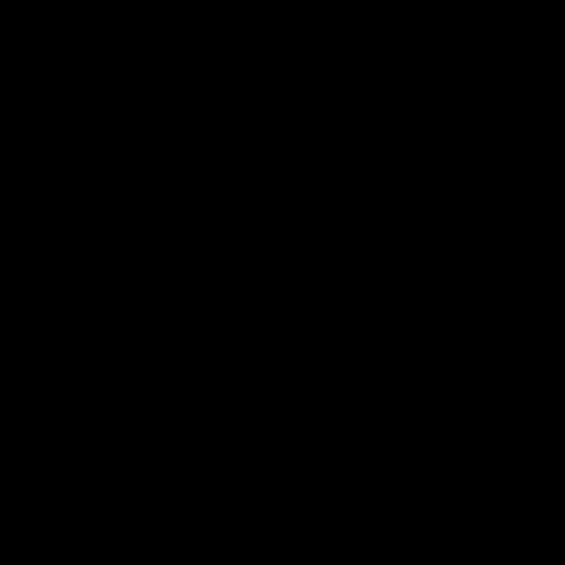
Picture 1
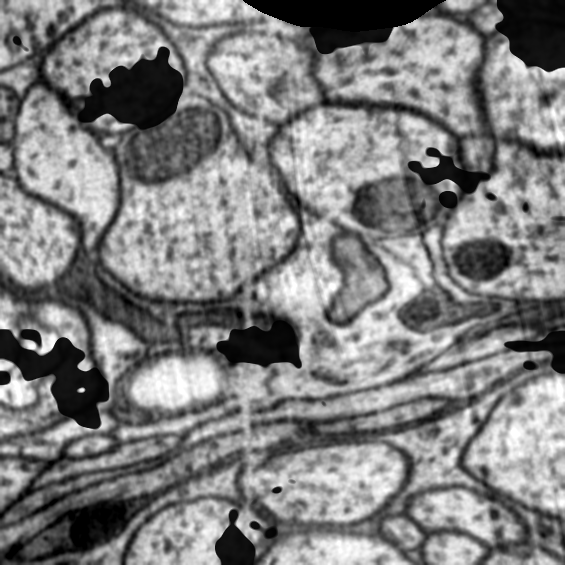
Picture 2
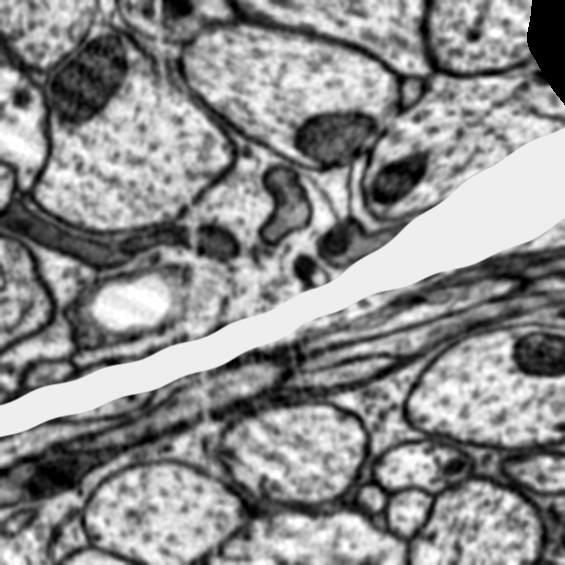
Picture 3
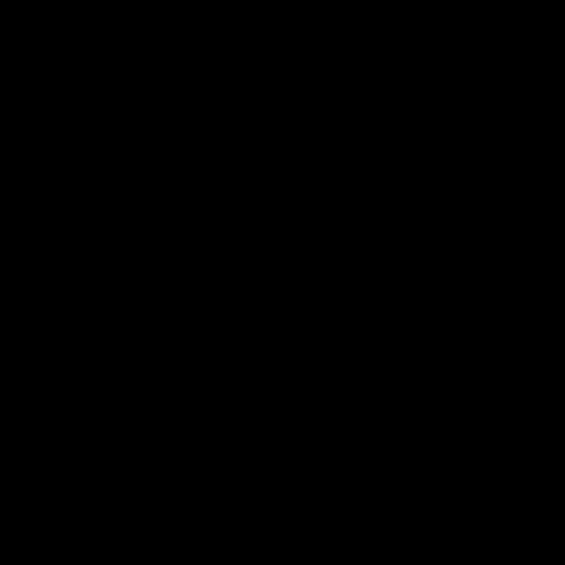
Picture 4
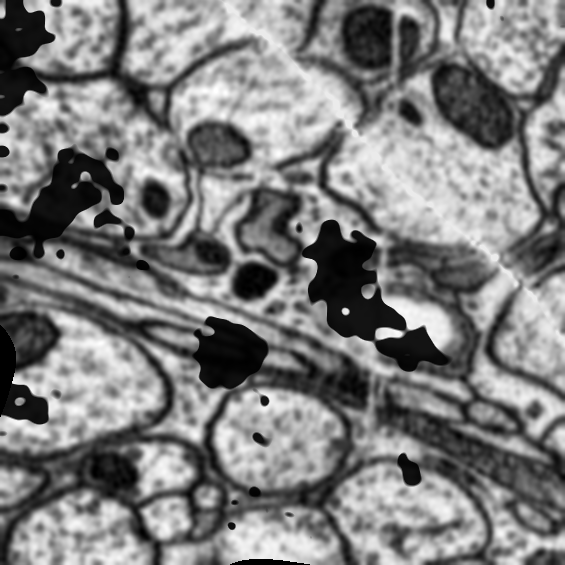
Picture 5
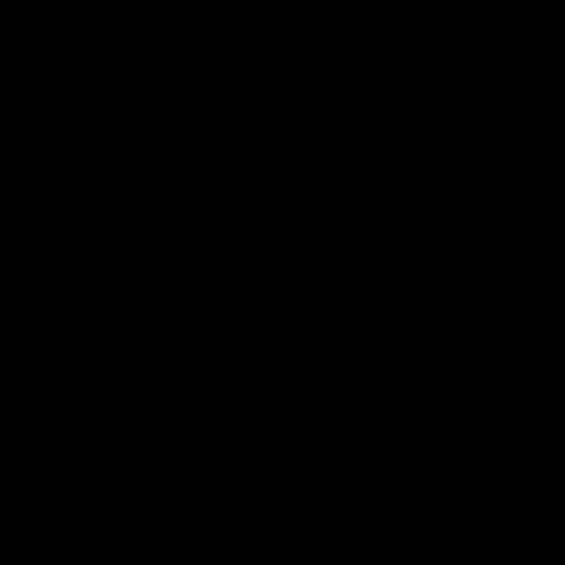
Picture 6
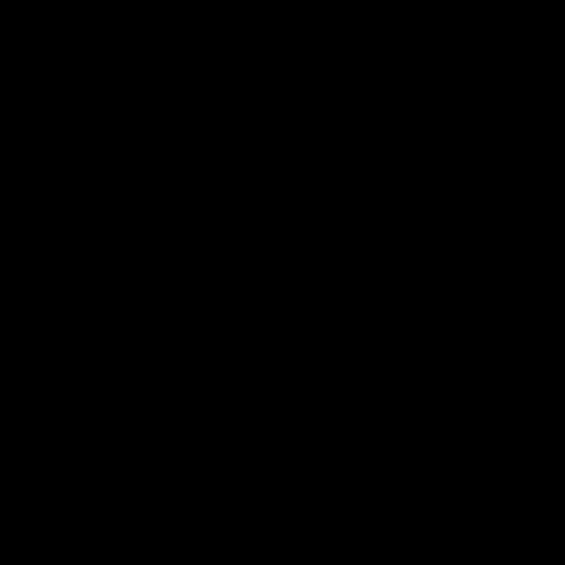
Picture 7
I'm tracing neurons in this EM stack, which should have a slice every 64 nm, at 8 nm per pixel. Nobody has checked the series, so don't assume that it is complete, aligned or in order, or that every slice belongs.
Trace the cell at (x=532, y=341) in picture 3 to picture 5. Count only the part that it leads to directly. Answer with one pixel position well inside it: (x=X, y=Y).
(x=29, y=378)

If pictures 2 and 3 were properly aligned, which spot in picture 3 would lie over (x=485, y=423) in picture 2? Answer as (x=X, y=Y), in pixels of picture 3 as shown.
(x=418, y=381)

